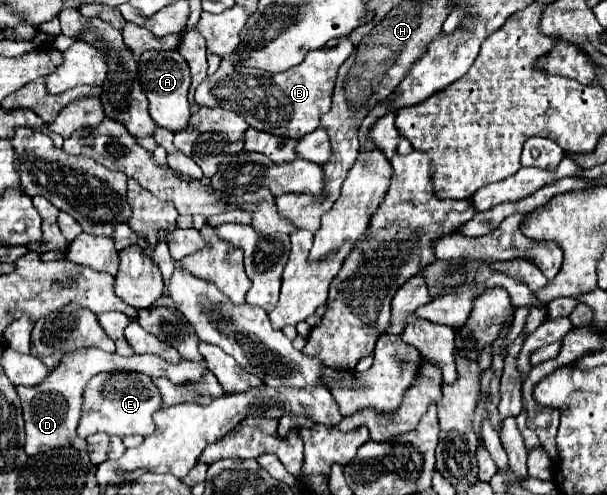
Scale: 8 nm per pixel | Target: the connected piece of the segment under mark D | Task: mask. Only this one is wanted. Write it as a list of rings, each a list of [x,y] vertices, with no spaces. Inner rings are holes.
[[[98,347],[74,351],[72,355],[66,355],[64,359],[60,359],[60,365],[50,369],[48,379],[44,379],[44,383],[38,383],[36,387],[16,387],[16,393],[20,395],[20,403],[22,403],[24,423],[26,423],[26,455],[36,455],[36,453],[44,453],[50,449],[64,449],[64,447],[76,447],[84,451],[86,441],[76,435],[80,409],[82,409],[82,389],[92,375],[102,371],[108,373],[112,369],[130,369],[150,377],[168,377],[172,383],[188,383],[188,381],[202,379],[202,371],[206,369],[206,365],[192,363],[186,359],[180,361],[178,365],[172,365],[160,359],[158,355],[122,357],[118,353],[104,353]]]

